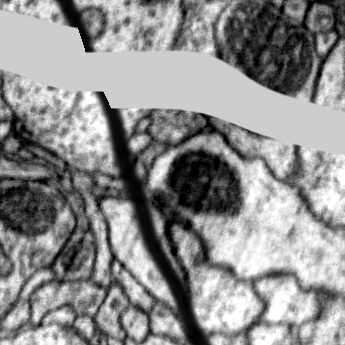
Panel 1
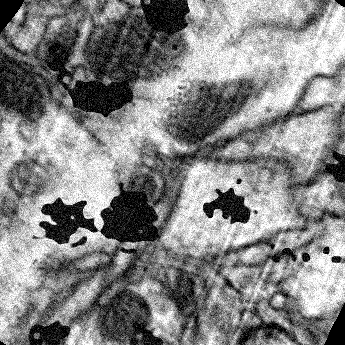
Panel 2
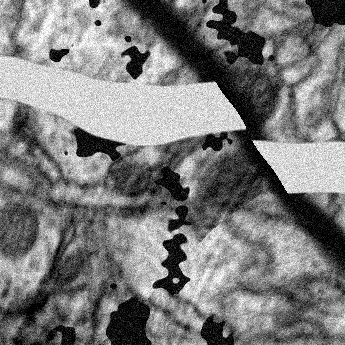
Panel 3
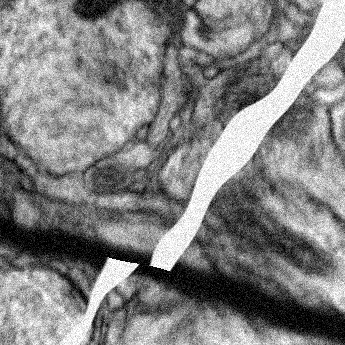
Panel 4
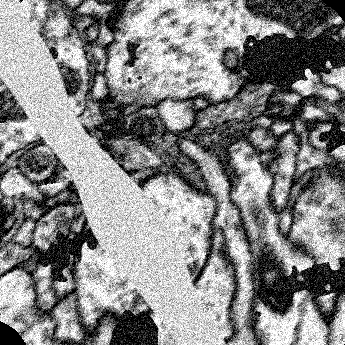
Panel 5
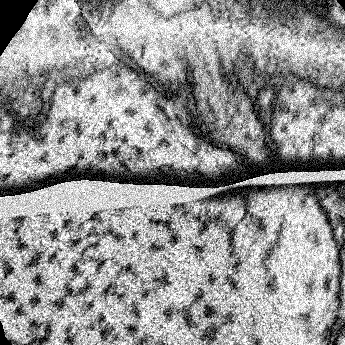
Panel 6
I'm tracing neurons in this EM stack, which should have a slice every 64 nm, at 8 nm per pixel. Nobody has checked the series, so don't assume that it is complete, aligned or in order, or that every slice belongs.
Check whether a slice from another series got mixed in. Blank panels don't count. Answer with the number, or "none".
6

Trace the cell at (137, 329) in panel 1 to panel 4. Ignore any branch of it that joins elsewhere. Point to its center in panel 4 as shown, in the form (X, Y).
(151, 296)

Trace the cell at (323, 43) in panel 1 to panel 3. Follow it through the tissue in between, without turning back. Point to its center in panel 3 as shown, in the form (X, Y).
(300, 71)

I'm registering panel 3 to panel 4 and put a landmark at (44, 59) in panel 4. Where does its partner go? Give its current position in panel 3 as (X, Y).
(86, 30)

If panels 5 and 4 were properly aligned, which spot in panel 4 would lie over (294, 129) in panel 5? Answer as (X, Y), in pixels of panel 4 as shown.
(196, 100)

